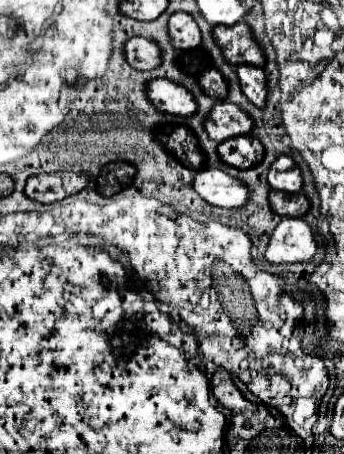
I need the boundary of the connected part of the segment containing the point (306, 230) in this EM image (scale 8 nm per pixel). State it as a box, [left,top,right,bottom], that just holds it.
[266,218,316,264]

